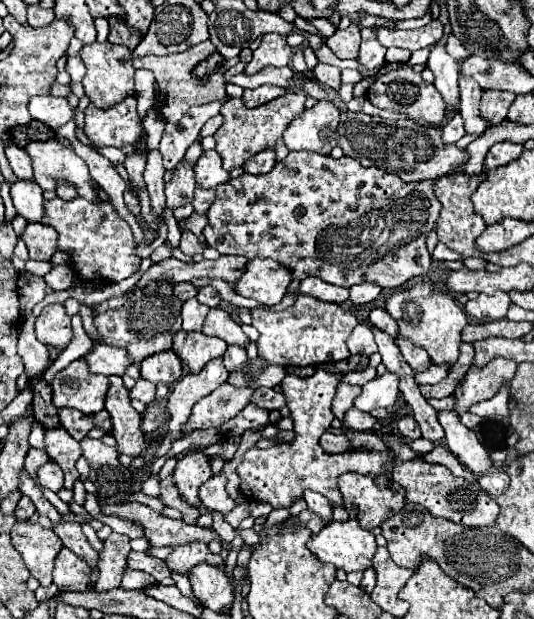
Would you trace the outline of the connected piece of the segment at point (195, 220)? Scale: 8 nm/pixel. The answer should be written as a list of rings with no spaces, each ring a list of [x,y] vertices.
[[[192,213],[188,219],[182,219],[182,221],[178,223],[178,227],[180,227],[180,231],[184,231],[184,229],[192,231],[192,233],[194,233],[194,235],[200,239],[200,243],[204,243],[204,235],[202,235],[202,229],[206,227],[206,223],[208,223],[206,215],[198,215],[198,213]]]

